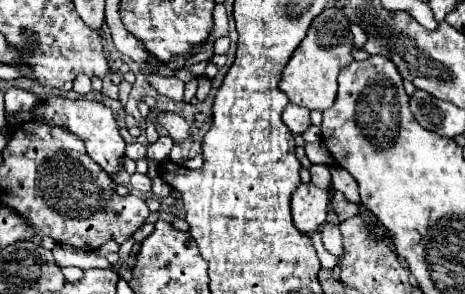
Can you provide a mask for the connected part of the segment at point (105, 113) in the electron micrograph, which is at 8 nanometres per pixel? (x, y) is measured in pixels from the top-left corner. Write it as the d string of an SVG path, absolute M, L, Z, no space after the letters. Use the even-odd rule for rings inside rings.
M50 96L46 98L38 108L32 110L36 120L42 120L46 124L56 124L62 128L68 128L70 132L74 132L76 136L80 136L86 144L86 152L88 156L100 166L104 168L104 172L108 172L108 176L116 176L120 166L122 166L122 156L124 156L124 148L126 142L120 136L118 124L112 116L112 110L108 106L104 106L102 102L92 102L86 98L80 100L68 100L68 98L60 98L60 96Z

